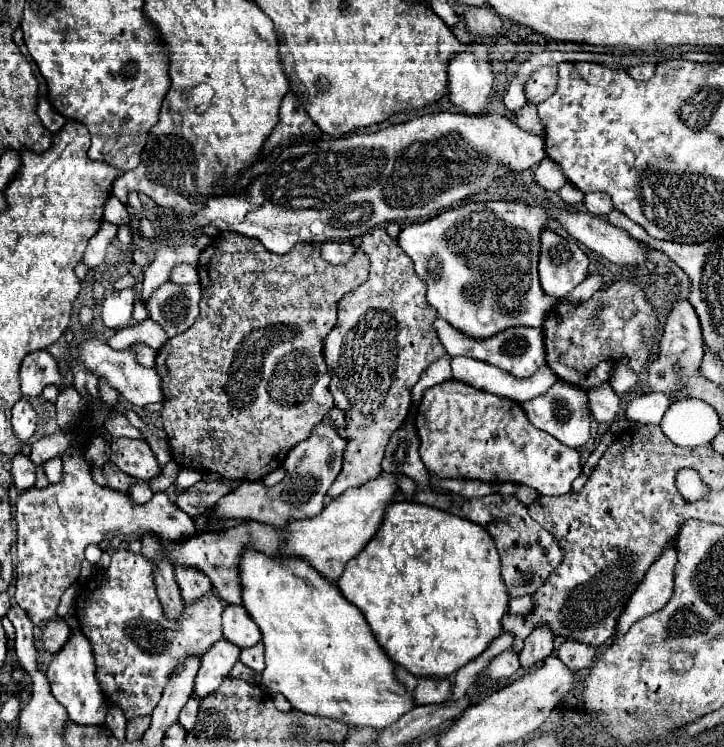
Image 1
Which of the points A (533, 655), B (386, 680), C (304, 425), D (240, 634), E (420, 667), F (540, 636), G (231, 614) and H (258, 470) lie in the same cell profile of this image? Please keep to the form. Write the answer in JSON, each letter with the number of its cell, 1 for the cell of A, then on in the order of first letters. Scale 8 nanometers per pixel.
{"A":1,"B":2,"C":3,"D":4,"E":5,"F":1,"G":4,"H":3}

